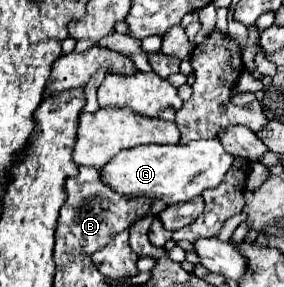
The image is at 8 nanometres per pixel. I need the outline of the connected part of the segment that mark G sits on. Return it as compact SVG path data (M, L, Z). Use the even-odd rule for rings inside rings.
M194 140L188 144L174 146L136 146L134 150L126 150L118 154L118 158L110 160L102 170L100 178L120 190L126 196L146 196L158 198L162 202L180 204L200 196L206 188L216 188L222 182L222 176L232 168L234 156L222 148L220 140Z

